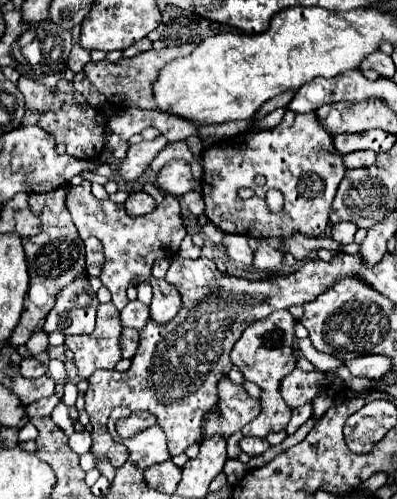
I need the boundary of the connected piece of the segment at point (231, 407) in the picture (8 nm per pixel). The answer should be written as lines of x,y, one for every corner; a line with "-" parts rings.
223,377
219,381
219,405
209,415
209,421
203,425
205,437
211,437
215,433
229,437
235,431
243,429
259,413
261,413
261,399
249,397
245,387
233,385
229,377

